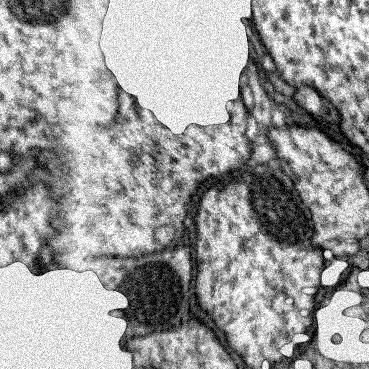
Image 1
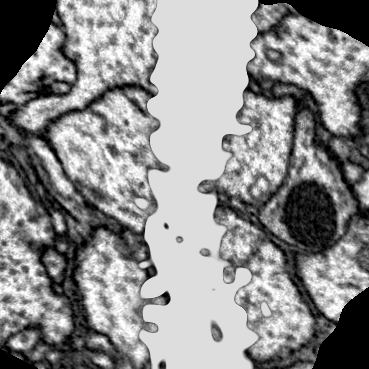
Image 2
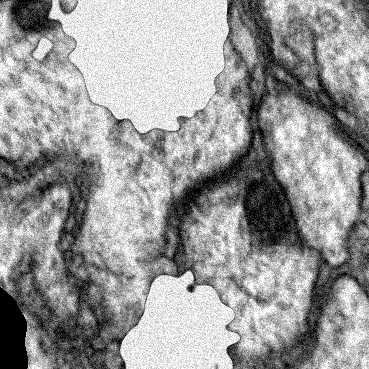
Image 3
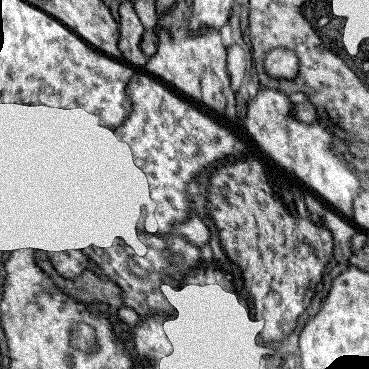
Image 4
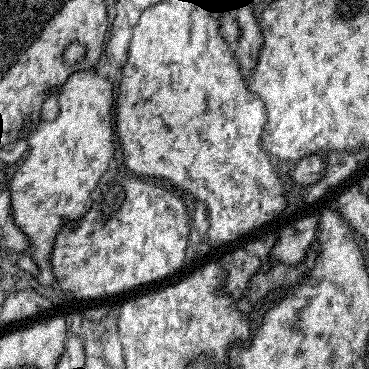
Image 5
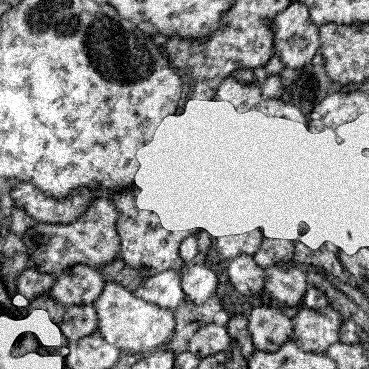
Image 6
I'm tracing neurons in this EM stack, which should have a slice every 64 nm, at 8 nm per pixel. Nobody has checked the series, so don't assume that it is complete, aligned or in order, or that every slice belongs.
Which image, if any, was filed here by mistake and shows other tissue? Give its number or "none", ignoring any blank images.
6

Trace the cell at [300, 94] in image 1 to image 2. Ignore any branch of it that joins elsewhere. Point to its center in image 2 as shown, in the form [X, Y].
[55, 261]

